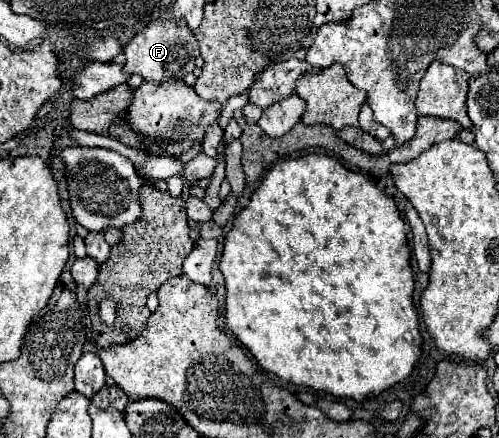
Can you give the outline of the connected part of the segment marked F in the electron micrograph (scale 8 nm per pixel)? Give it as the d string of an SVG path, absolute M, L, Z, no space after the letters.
M156 20L156 22L150 22L140 34L132 38L132 42L124 48L124 56L126 56L124 72L128 76L140 74L148 82L162 84L164 80L182 80L188 72L192 72L194 60L200 56L200 50L194 34L190 34L184 22Z

